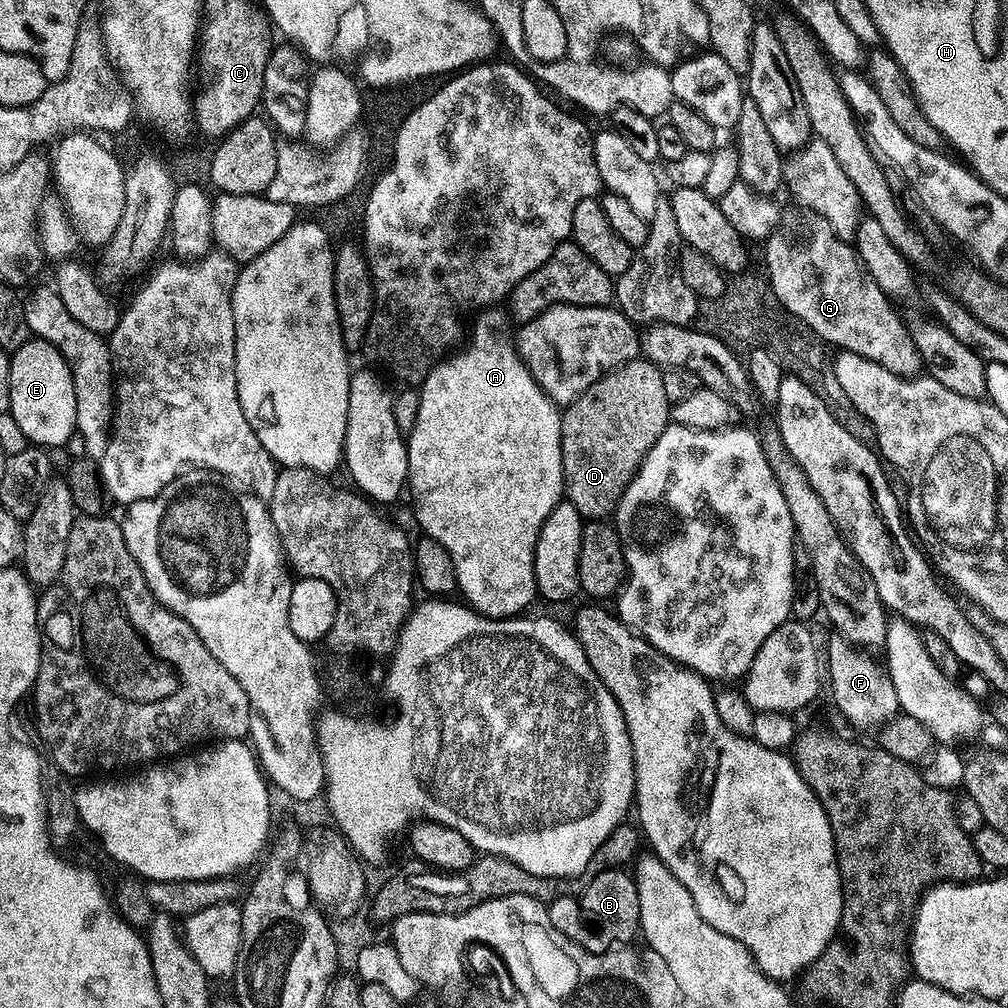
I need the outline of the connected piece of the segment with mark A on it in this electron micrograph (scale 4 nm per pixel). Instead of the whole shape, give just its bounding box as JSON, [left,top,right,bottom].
[406,324,564,618]

